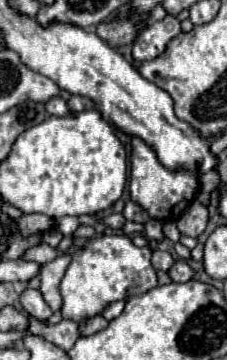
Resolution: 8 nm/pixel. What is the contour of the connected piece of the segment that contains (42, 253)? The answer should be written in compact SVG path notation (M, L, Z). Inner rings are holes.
M42 243L42 245L32 247L30 251L26 251L21 259L24 261L34 261L38 263L38 265L44 265L44 263L52 261L54 257L58 257L58 253L56 253L48 243Z

